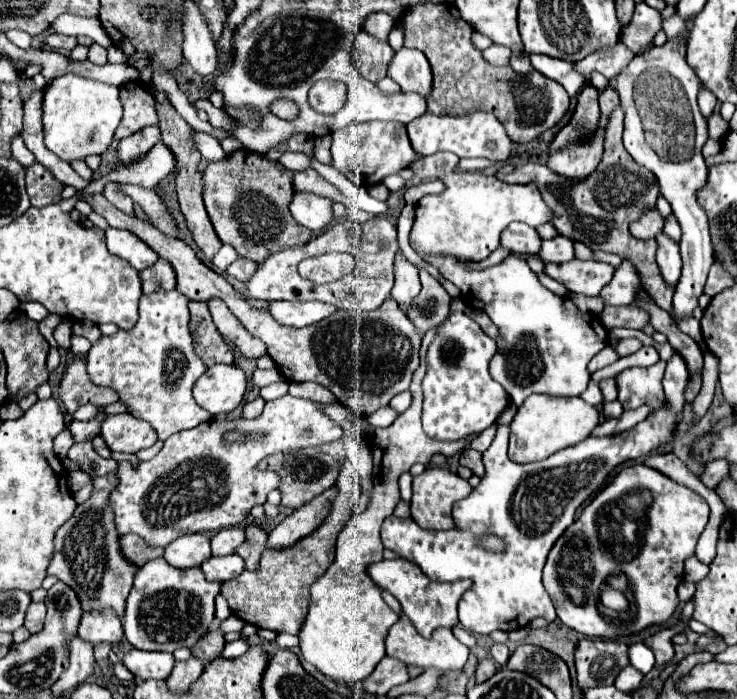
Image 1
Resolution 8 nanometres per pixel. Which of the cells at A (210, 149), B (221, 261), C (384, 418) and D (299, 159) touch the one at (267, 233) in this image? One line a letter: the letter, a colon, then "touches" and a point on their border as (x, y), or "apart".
A: touches (218, 160)
B: touches (233, 249)
C: apart
D: touches (284, 166)

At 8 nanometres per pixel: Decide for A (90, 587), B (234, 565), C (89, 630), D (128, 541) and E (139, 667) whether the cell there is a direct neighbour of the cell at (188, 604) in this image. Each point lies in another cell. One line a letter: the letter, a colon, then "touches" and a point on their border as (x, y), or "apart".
A: touches (129, 593)
B: touches (206, 577)
C: touches (122, 628)
D: touches (150, 559)
E: touches (152, 650)

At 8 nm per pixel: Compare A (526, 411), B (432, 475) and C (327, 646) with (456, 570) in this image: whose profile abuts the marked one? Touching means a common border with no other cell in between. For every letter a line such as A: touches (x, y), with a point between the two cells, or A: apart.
A: touches (541, 459)
B: touches (451, 517)
C: touches (379, 531)

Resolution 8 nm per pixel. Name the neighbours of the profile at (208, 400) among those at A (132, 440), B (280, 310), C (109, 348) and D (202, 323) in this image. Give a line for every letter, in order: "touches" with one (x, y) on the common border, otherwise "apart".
A: apart
B: apart
C: touches (196, 400)
D: touches (221, 363)

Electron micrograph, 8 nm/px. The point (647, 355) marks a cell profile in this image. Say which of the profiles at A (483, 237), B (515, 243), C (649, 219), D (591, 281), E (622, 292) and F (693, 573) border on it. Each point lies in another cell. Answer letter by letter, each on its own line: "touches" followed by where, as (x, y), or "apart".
A: apart
B: apart
C: apart
D: apart
E: apart
F: apart

